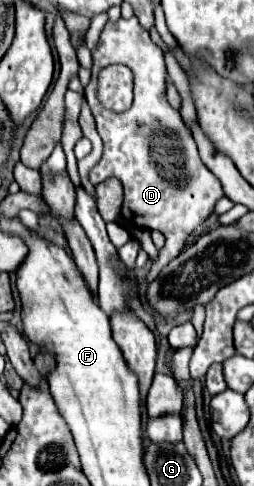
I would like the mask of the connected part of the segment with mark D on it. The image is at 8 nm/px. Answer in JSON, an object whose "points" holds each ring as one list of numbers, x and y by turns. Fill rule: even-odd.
{"points":[[137,18,107,22,101,34,101,44,93,52,91,82,85,88,85,98,103,140,103,156,89,170,89,182,99,184,111,176,119,178,125,188,121,210,123,220,137,228,161,230,165,236,165,246,153,260,147,282,155,280,163,266,185,250,189,234,211,216,215,202,223,196,219,180,201,162,191,132,183,124,179,112,169,106,165,92,167,68,161,46,151,40,149,32,141,28],[109,64,125,64,133,70,135,100,127,112,111,112,97,100,97,76]]}

